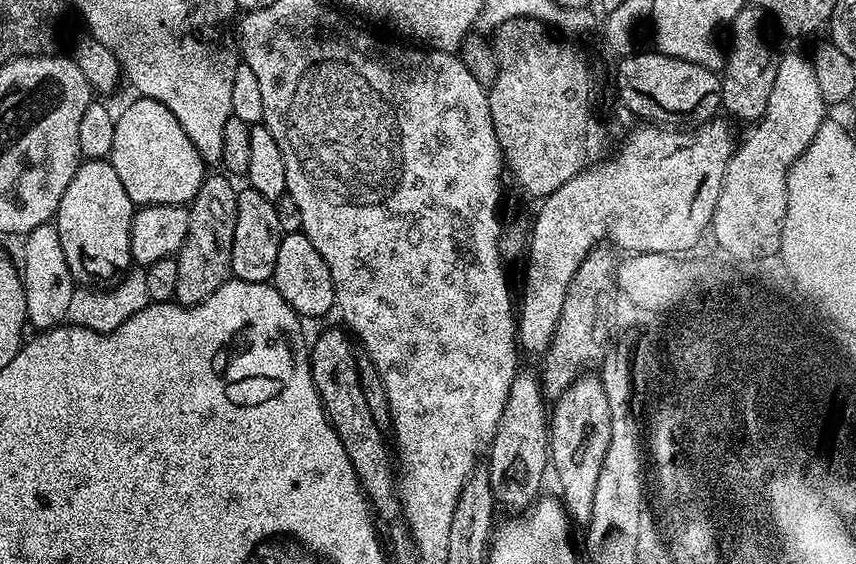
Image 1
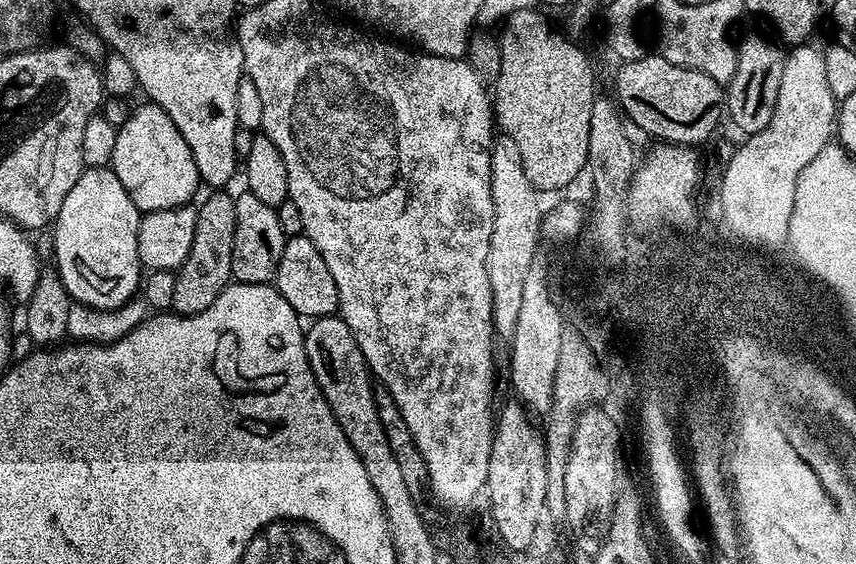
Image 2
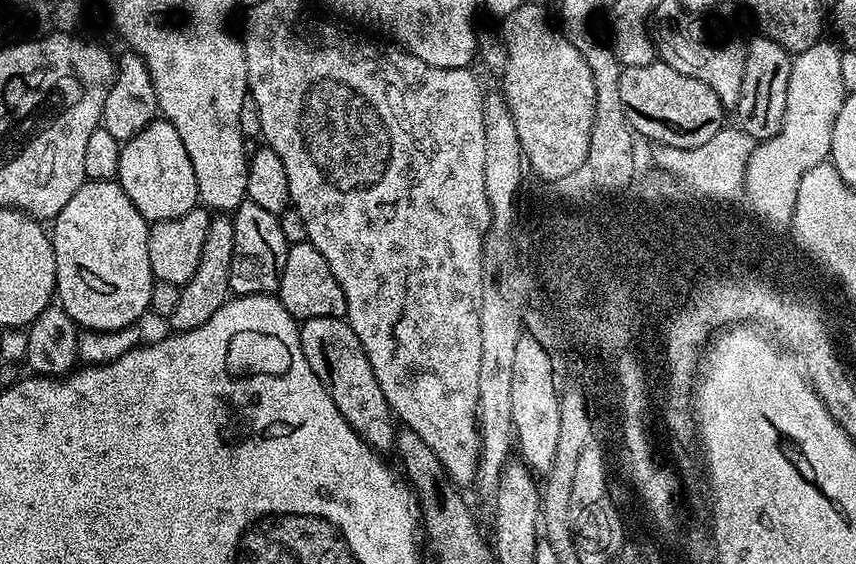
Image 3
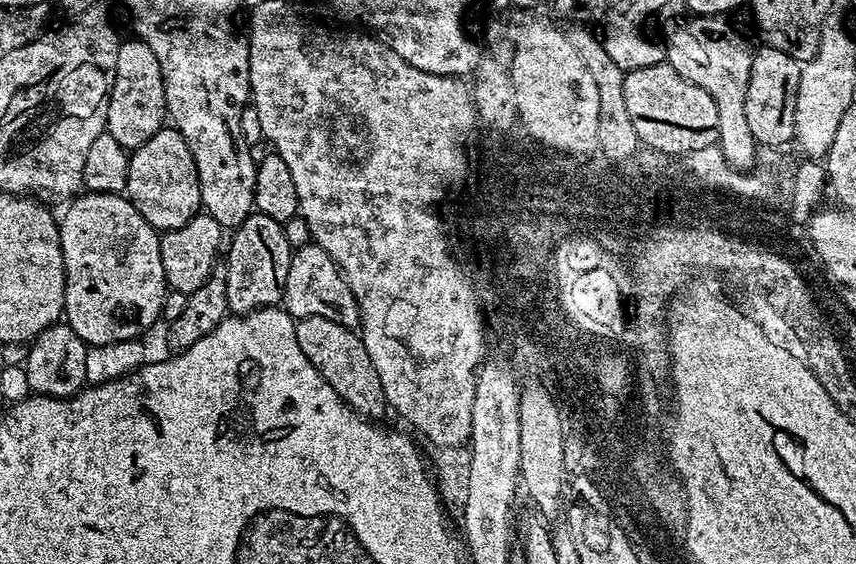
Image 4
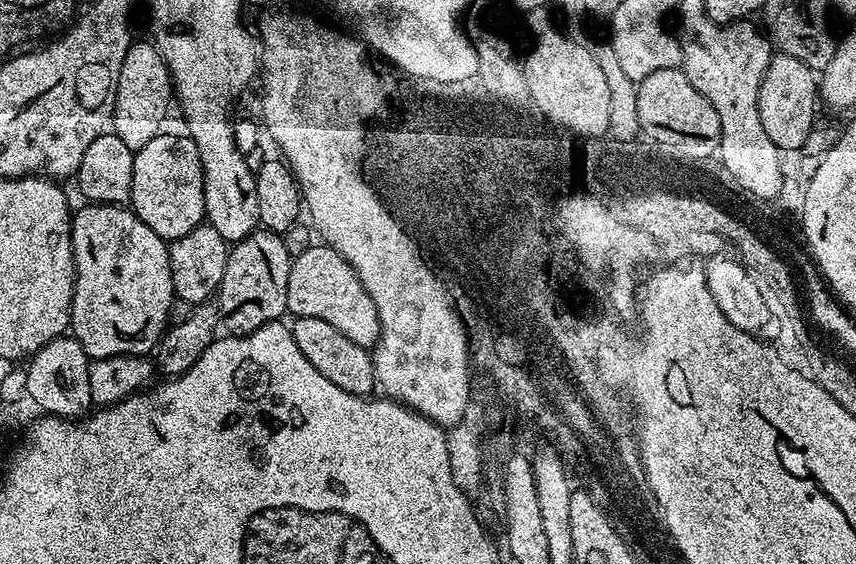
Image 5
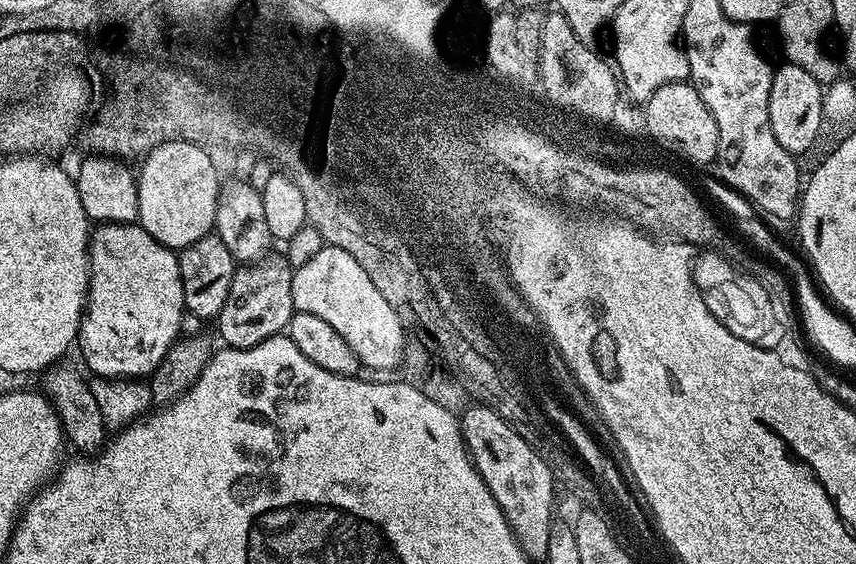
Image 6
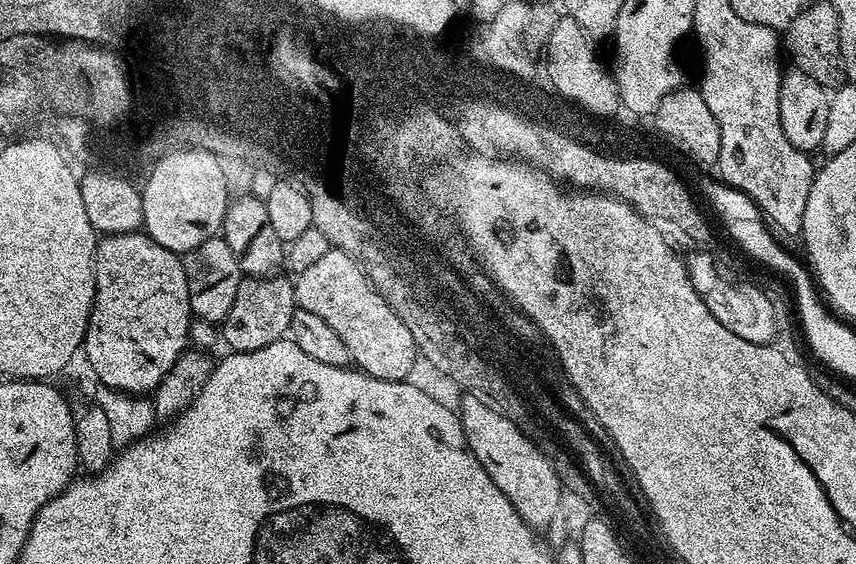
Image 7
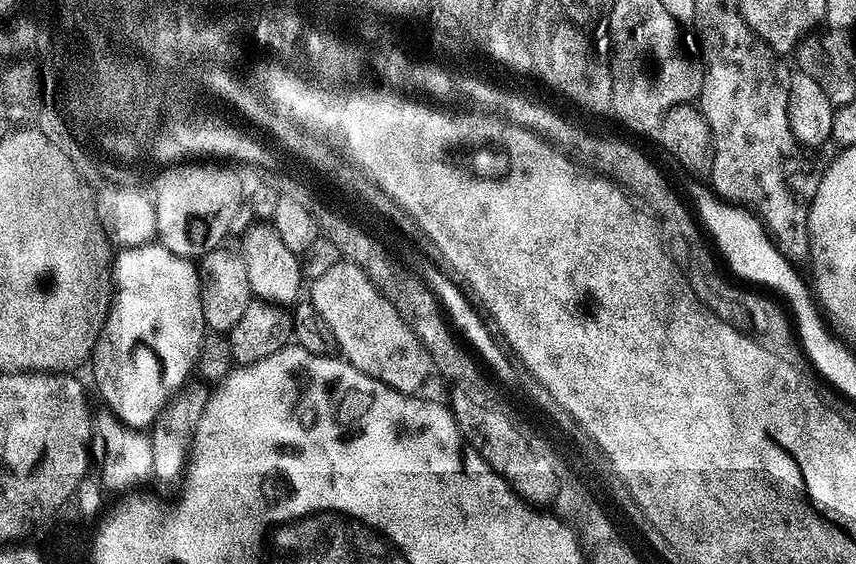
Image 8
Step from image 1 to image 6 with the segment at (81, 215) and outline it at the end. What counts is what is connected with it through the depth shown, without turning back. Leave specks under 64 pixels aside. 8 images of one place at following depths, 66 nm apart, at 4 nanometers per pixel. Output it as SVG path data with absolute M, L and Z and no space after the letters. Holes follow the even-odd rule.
M104 222L100 228L91 233L88 242L88 300L84 304L84 314L80 317L80 334L78 337L78 349L84 355L84 360L88 363L87 371L97 377L133 377L148 378L152 372L166 358L170 346L181 335L180 323L184 307L184 291L182 290L182 278L180 277L180 262L177 253L173 249L167 248L165 244L160 244L151 236L147 230L141 228L139 223L112 224Z

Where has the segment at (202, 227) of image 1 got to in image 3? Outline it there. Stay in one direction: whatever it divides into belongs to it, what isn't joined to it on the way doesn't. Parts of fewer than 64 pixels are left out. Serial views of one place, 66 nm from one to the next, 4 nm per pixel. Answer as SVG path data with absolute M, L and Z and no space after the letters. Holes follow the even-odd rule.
M216 214L208 221L206 242L202 245L202 258L198 258L198 270L194 278L180 289L178 306L170 317L172 332L189 332L214 318L214 314L230 299L230 258L234 254L234 226L231 215Z

